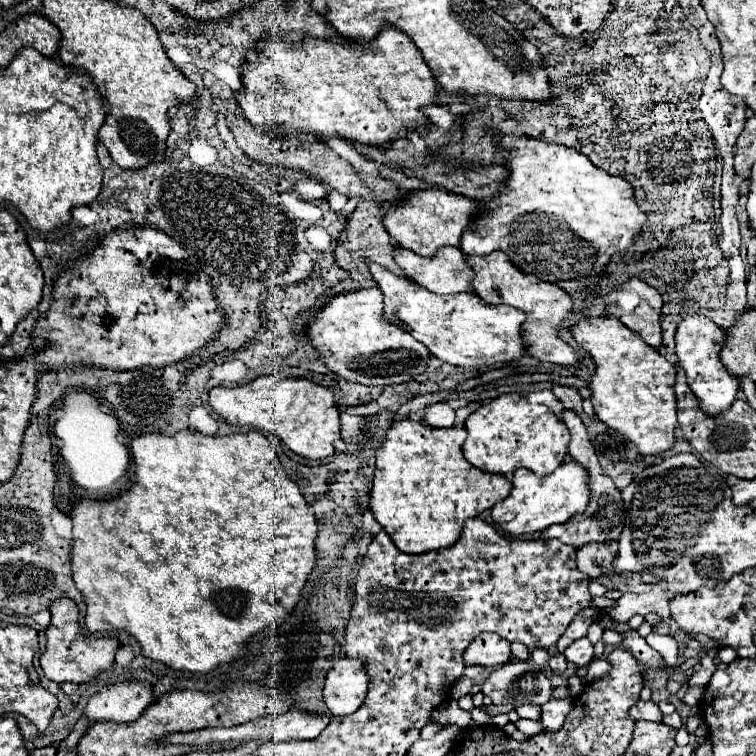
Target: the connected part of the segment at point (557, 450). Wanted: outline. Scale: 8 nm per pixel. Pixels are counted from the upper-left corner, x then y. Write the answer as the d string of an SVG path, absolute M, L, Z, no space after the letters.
M553 392L503 394L475 410L467 420L469 432L463 444L463 456L479 470L493 474L513 474L517 468L529 468L537 476L551 474L567 454L569 430L563 422L563 404Z

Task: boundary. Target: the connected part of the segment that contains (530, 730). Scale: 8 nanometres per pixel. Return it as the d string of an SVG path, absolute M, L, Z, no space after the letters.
M517 720L515 722L515 728L519 730L519 732L523 732L525 736L535 736L537 732L543 732L543 726L541 726L541 722L537 722L537 720Z

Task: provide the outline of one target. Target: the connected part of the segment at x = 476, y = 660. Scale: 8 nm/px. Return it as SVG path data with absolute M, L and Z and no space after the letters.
M485 632L469 644L465 650L465 666L483 666L483 668L493 668L493 666L503 666L511 660L511 650L509 642L501 640L501 636Z

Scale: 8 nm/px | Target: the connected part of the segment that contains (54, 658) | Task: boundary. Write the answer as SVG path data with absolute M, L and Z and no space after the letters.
M59 598L49 606L49 610L51 610L51 624L45 630L47 648L39 658L39 664L49 680L59 684L61 682L81 684L81 682L89 682L91 678L95 678L99 672L107 670L113 664L113 656L115 650L119 648L119 640L85 636L77 620L77 604L73 600Z

